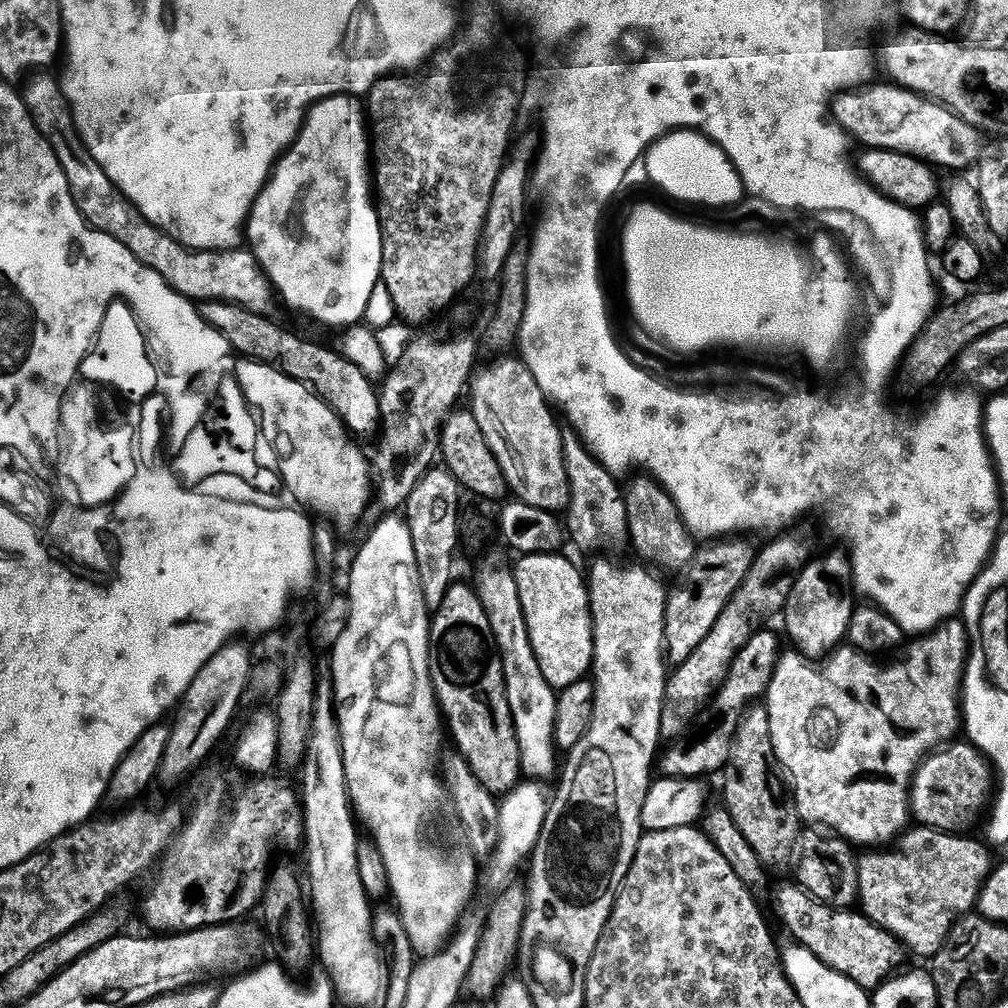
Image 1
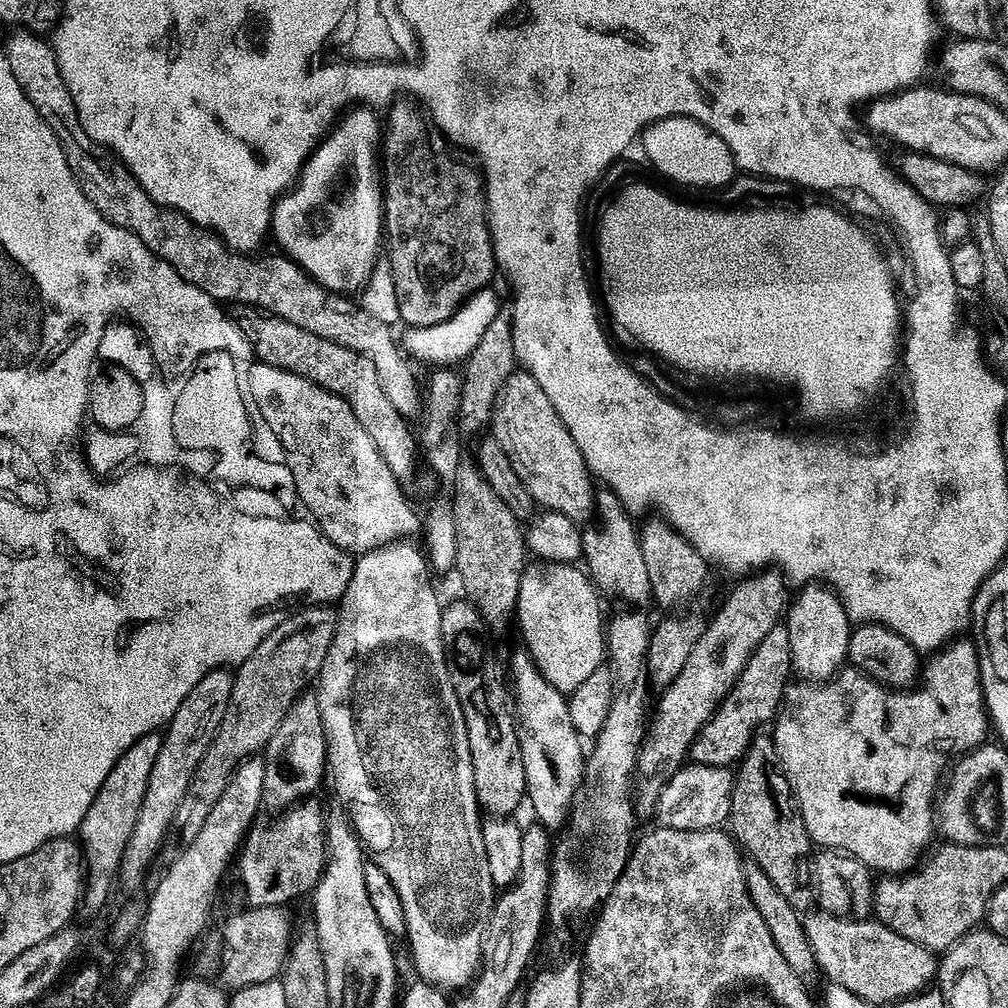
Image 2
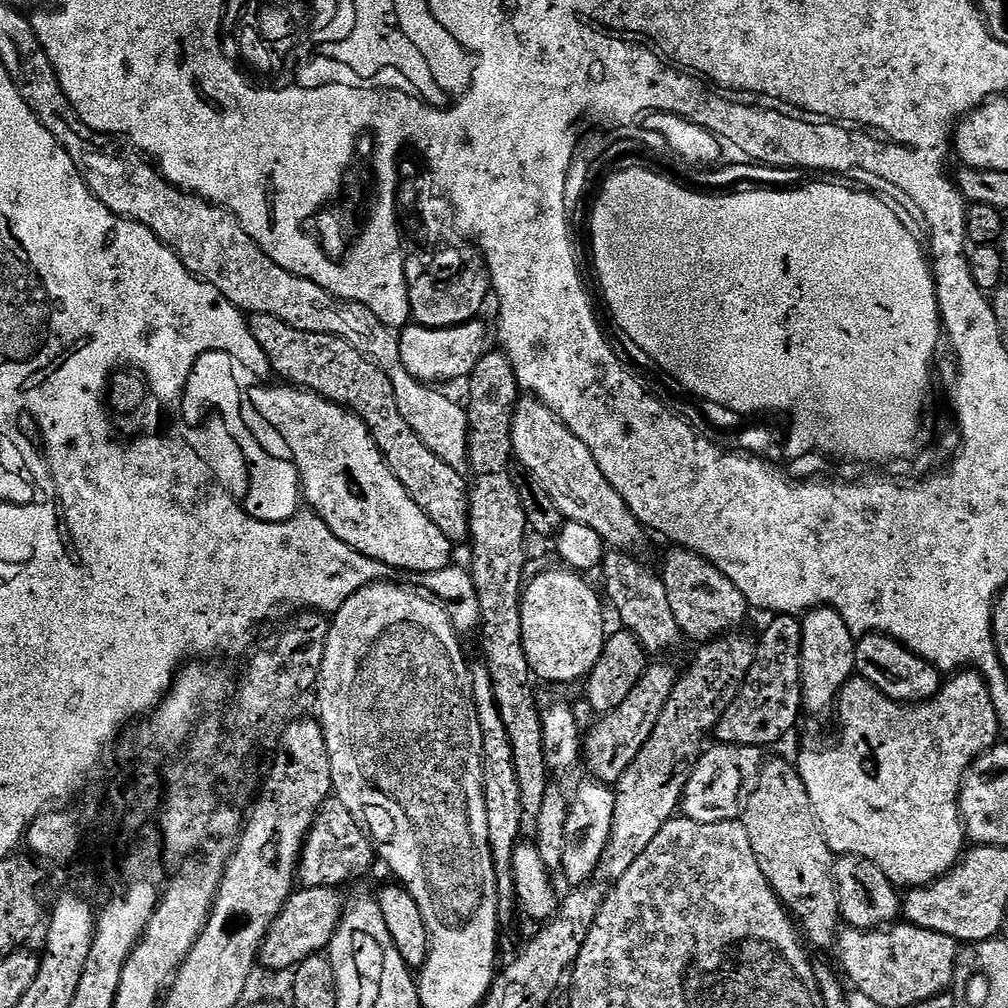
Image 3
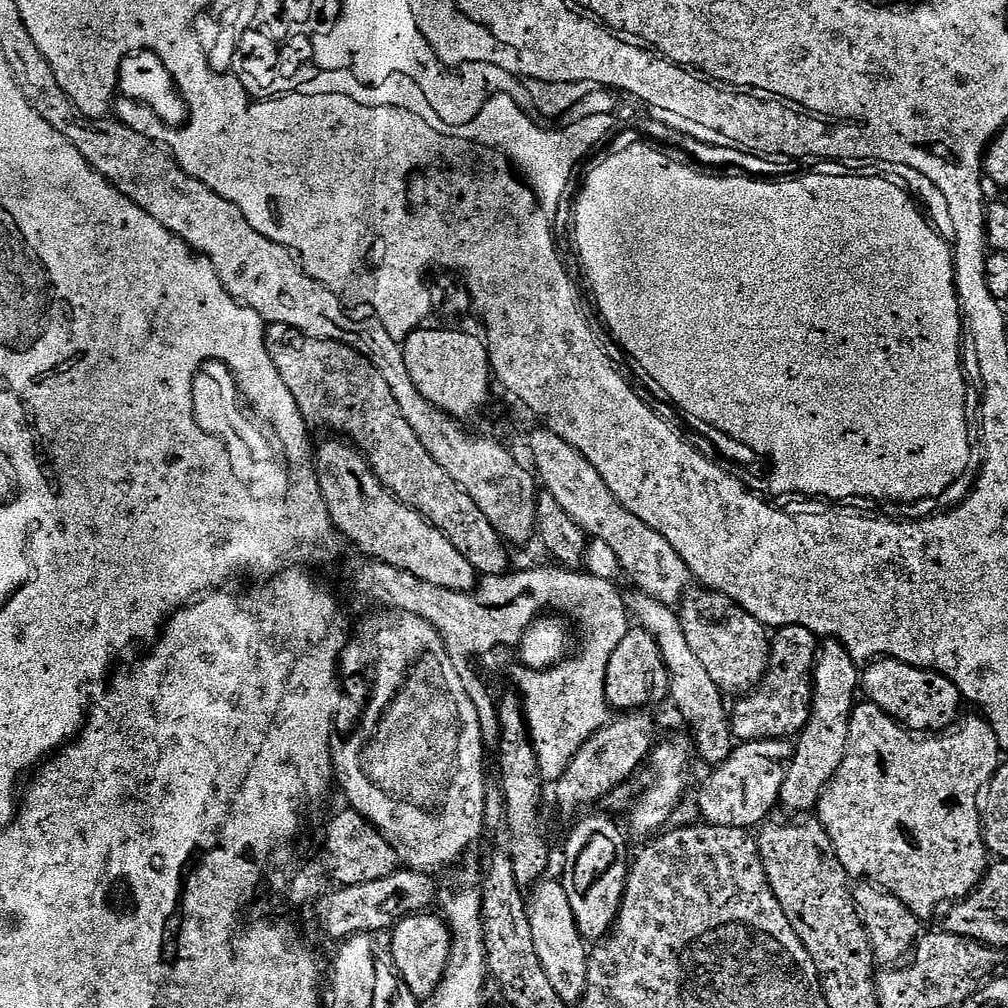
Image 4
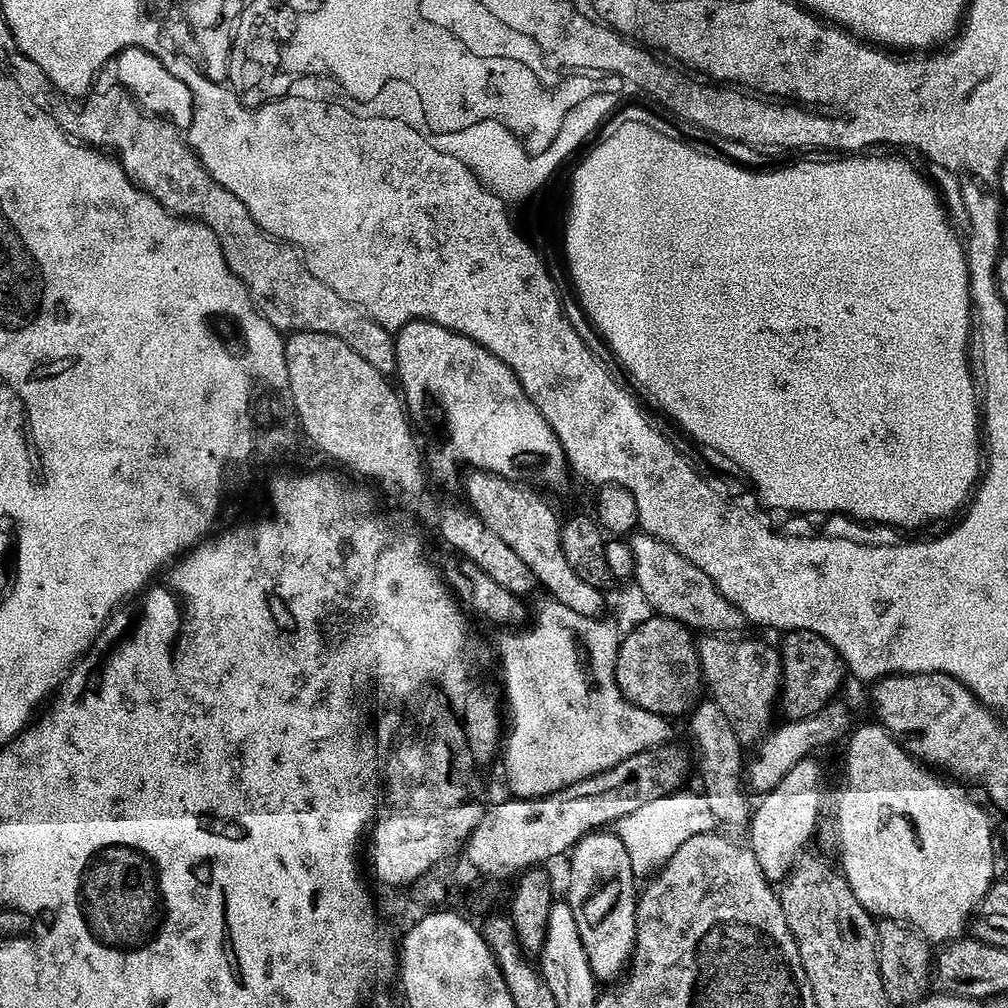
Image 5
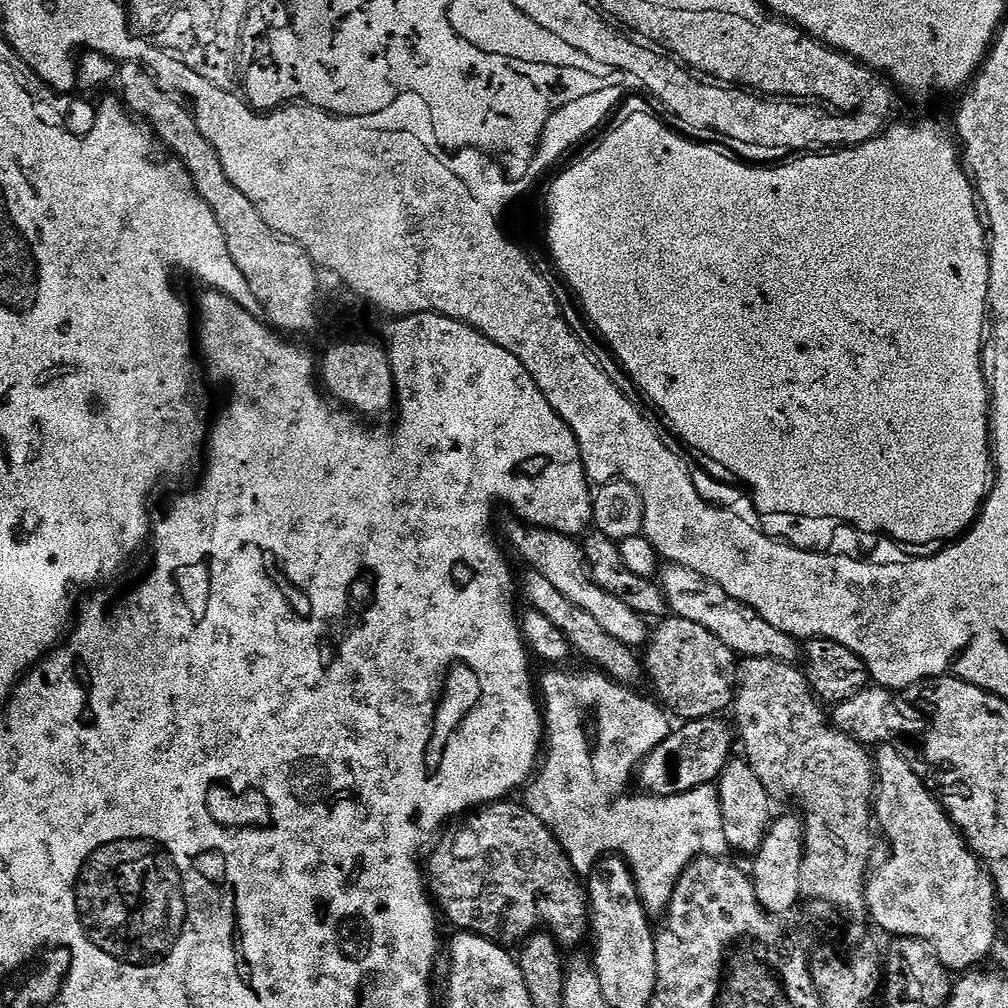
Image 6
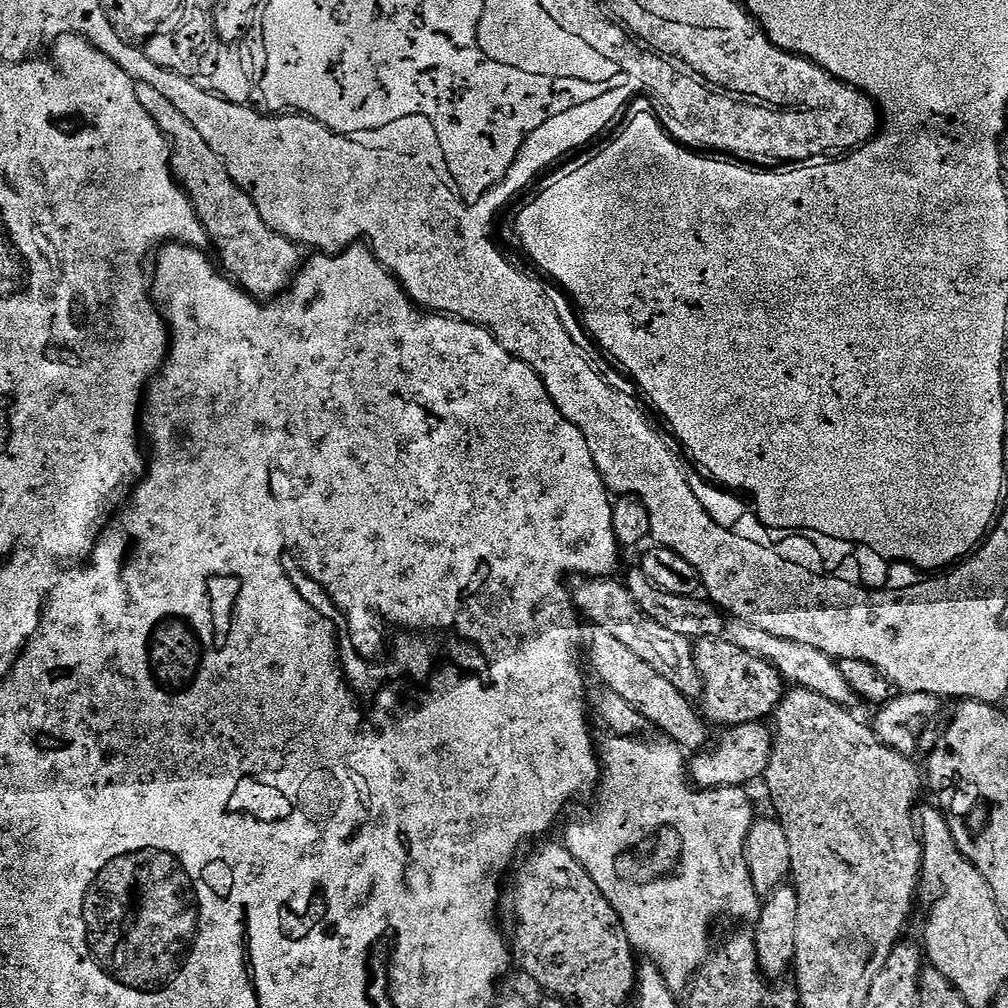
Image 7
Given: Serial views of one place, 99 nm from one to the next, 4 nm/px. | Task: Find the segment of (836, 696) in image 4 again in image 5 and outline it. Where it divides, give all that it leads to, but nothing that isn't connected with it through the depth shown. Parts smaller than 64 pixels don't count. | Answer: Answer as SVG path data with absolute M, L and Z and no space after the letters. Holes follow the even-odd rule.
M809 758L798 762L782 778L782 782L778 783L777 788L761 799L764 801L761 802L760 809L757 807L751 817L752 841L750 841L750 847L752 853L758 858L758 864L762 866L769 882L783 882L788 879L788 875L805 855L804 847L811 842L812 835L815 834L816 827L820 824L820 811L824 808L824 768L816 760L818 759Z

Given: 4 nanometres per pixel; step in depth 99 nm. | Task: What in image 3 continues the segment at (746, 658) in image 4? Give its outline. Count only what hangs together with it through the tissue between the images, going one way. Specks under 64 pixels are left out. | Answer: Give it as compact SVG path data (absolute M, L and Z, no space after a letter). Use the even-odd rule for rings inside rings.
M672 546L669 549L664 556L662 579L681 633L695 642L707 642L725 635L740 616L740 608L736 605L736 600L741 599L738 586L734 586L734 582L723 576L709 560L689 548Z

